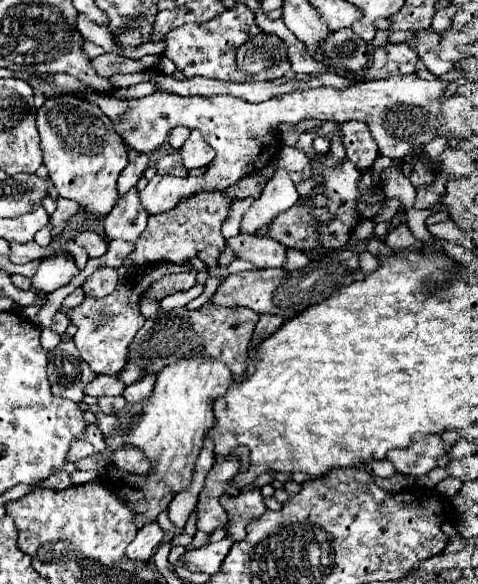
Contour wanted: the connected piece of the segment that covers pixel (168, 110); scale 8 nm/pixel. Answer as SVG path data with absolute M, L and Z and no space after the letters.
M411 73L411 75L393 75L387 79L379 79L379 81L359 81L355 85L343 87L343 89L335 89L335 87L317 87L317 89L305 89L305 91L293 91L287 95L279 95L279 97L271 97L267 101L261 103L249 103L243 101L239 97L231 97L231 95L215 95L215 97L181 97L175 93L167 93L167 91L157 91L153 95L145 95L139 99L127 99L127 97L113 97L109 93L99 93L93 89L65 89L65 87L57 87L53 83L53 79L41 79L41 77L27 77L27 83L33 87L33 91L41 93L45 99L57 99L63 95L73 95L79 97L91 105L97 105L115 125L115 131L123 137L123 141L137 149L137 151L151 151L157 149L165 143L165 137L169 135L169 131L173 127L185 125L189 129L199 129L203 139L217 151L217 157L213 159L213 163L207 167L207 171L201 177L167 177L167 175L155 175L149 185L139 193L141 195L141 203L145 205L145 209L151 215L157 213L165 213L169 209L173 209L183 197L191 197L195 193L201 191L221 191L229 185L235 185L241 177L249 175L251 171L259 171L265 167L267 161L273 159L273 155L279 151L281 141L277 139L277 127L283 123L299 123L303 119L323 119L323 121L349 121L349 119L357 119L367 123L367 127L371 129L371 135L375 139L375 143L379 145L381 155L387 155L389 159L395 157L405 157L409 153L411 147L415 145L425 145L431 139L435 139L435 129L441 125L441 115L439 115L439 107L441 107L441 95L447 89L447 81L439 81L437 77L431 81L421 79L419 75Z

